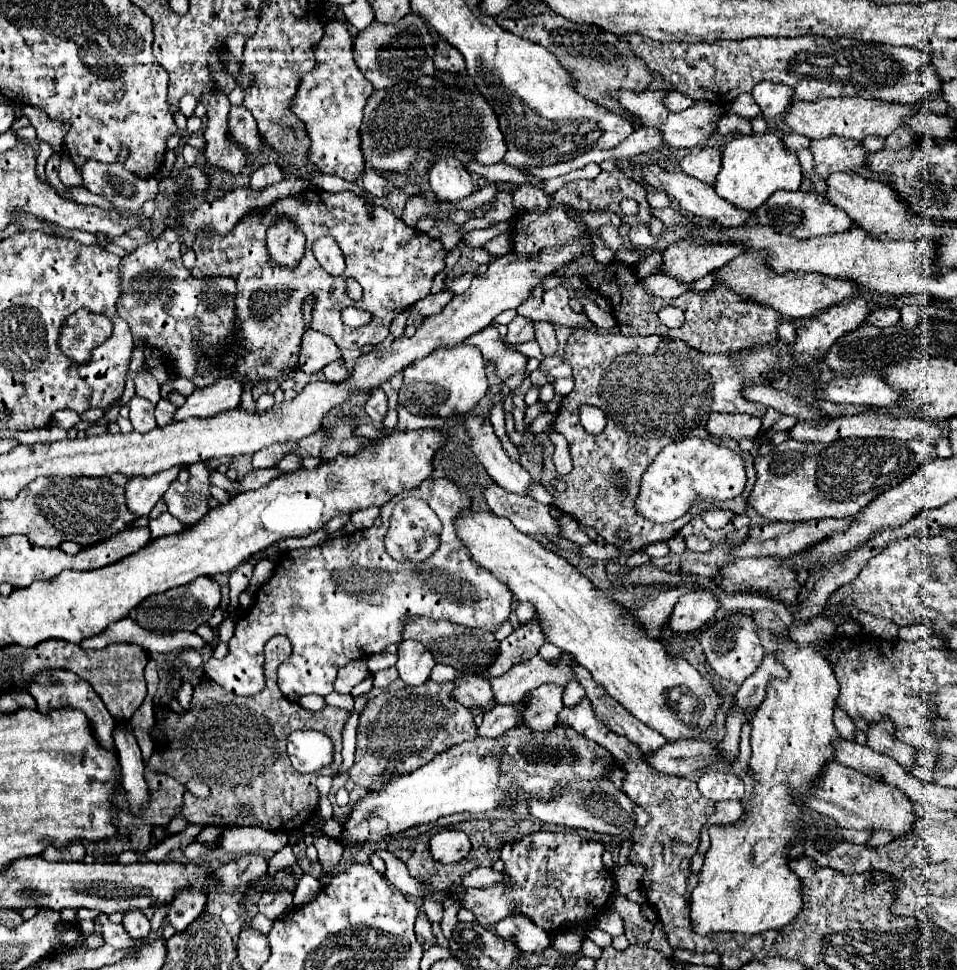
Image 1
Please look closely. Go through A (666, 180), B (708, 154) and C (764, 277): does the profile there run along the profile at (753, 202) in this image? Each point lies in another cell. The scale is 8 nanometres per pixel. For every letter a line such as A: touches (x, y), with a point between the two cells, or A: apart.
A: touches (730, 202)
B: touches (719, 169)
C: apart

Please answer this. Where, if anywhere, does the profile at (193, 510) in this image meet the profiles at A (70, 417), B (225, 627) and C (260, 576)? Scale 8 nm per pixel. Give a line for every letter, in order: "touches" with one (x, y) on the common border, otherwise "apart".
A: apart
B: apart
C: apart

